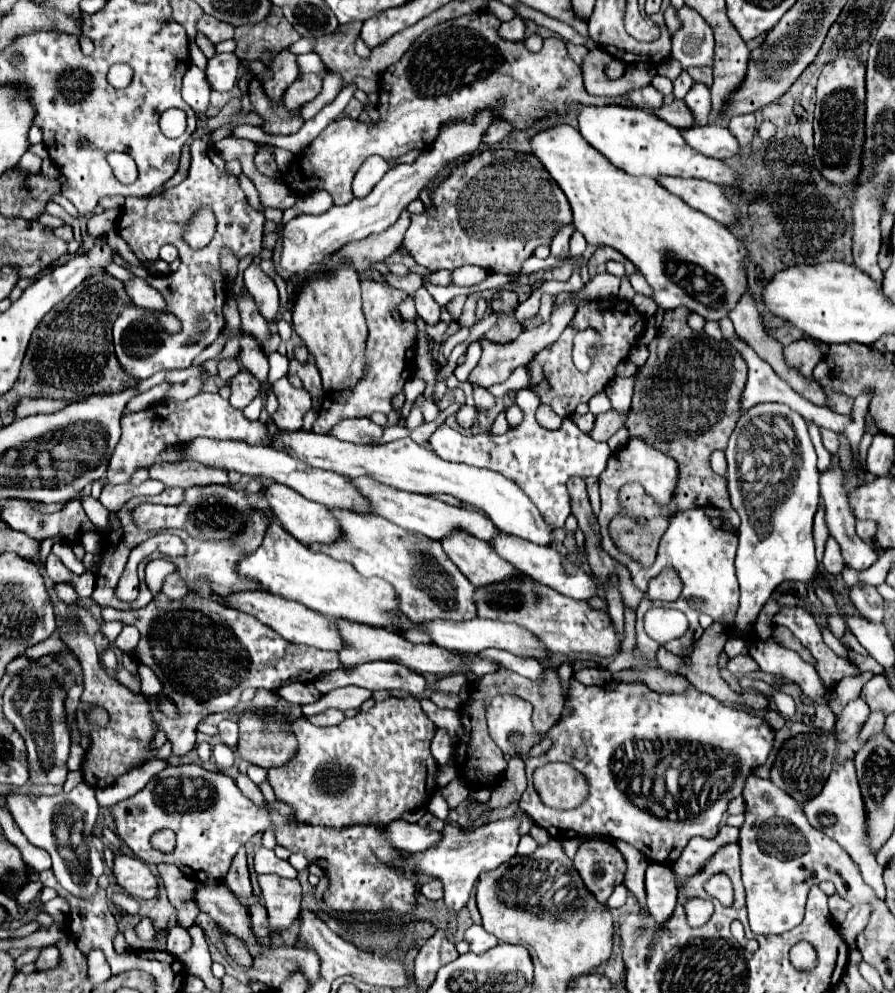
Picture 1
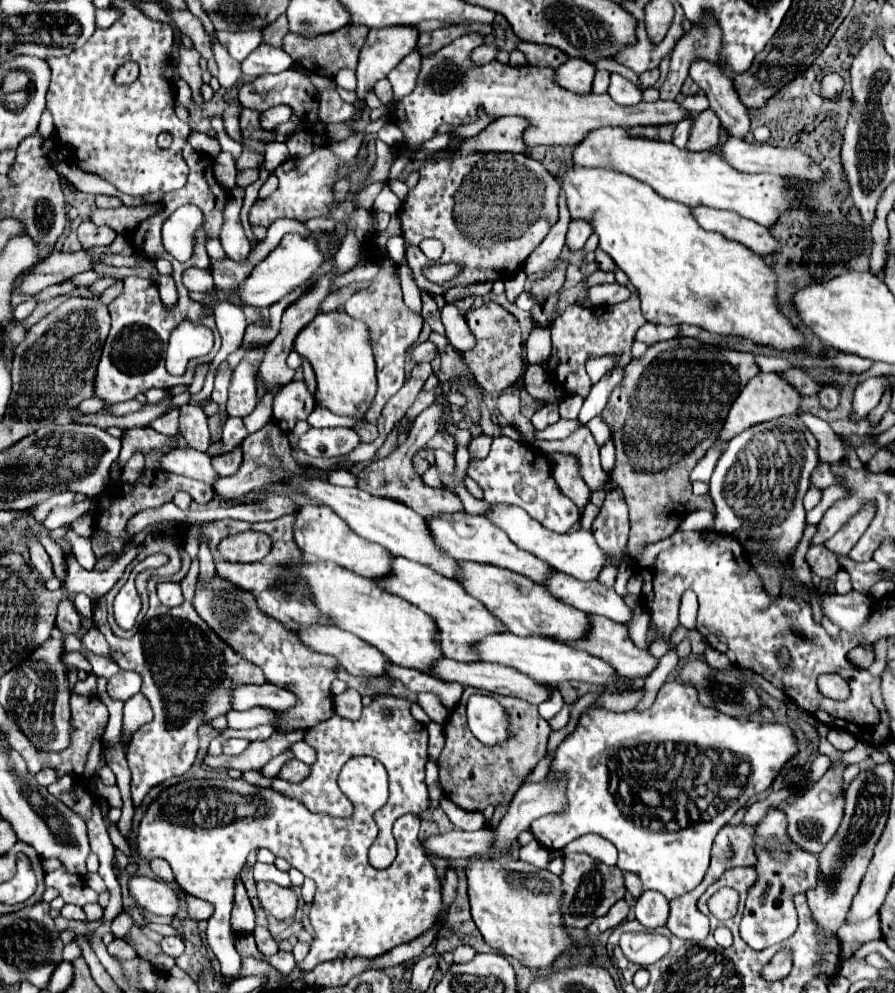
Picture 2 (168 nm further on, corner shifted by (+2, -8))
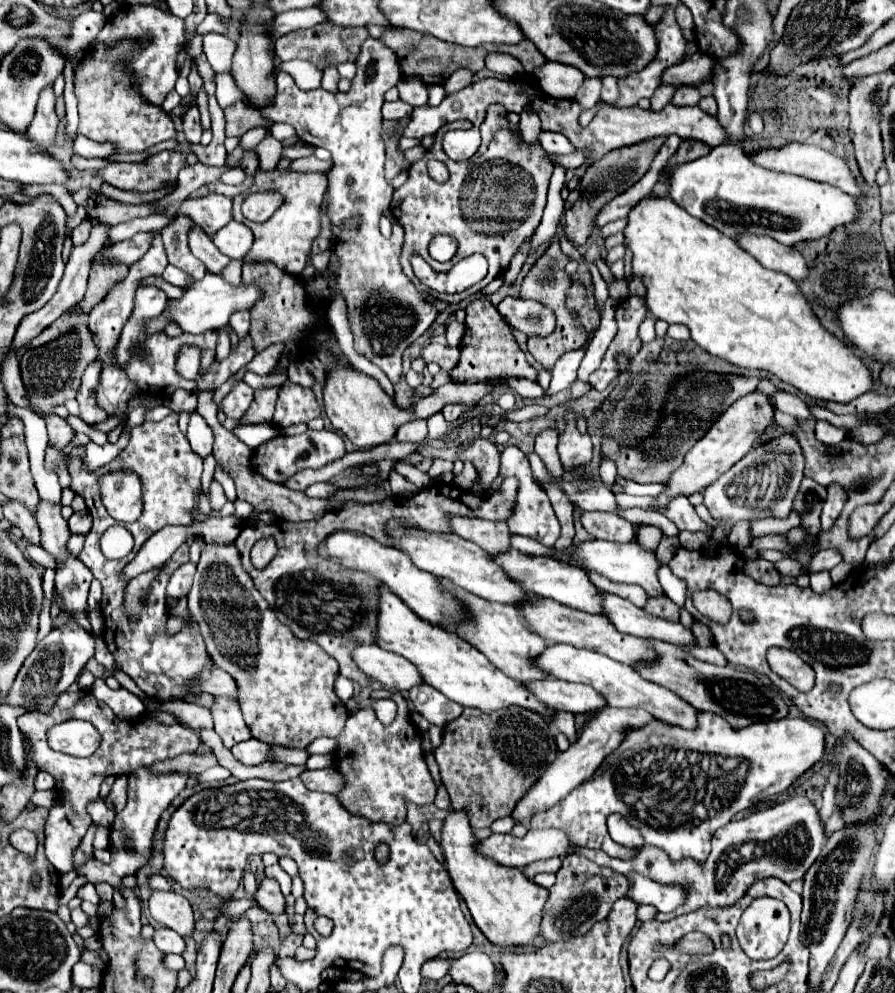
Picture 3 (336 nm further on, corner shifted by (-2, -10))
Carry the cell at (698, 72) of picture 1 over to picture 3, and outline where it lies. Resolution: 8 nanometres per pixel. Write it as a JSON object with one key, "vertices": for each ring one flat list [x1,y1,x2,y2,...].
{"vertices":[[679,86,675,96,673,96,673,104,677,106,695,106,699,102,701,94,697,86]]}

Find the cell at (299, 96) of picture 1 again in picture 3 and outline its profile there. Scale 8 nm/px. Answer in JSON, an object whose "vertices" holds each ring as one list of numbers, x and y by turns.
{"vertices":[[263,126,251,128,251,130,241,138,241,144,243,144,245,148,255,148,267,134,269,134,269,128,263,128]]}

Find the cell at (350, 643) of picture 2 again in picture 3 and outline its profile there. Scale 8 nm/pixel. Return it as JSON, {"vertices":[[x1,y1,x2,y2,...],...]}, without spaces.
{"vertices":[[377,644,355,646,353,660,367,678,377,680,381,686,389,690,401,692,423,682,419,678,417,668,407,658,387,652]]}

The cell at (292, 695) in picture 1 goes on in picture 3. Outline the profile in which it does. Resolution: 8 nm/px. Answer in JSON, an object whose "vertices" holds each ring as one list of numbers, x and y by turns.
{"vertices":[[213,668,211,672,203,672,203,676,197,682,197,692,209,692,215,696,229,696,229,698,237,700,237,684,221,668]]}

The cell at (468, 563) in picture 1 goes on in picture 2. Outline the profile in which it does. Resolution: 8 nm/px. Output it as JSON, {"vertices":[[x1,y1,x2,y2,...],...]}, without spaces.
{"vertices":[[461,562,461,584,463,588,481,600,491,614,503,620,509,632,519,634,519,636,545,636,561,642,569,640,579,640,585,638,591,622,589,616,561,600,557,600,545,586,539,586,521,574,513,574,511,570,503,570,497,566,487,566,487,564,475,564,475,562]]}

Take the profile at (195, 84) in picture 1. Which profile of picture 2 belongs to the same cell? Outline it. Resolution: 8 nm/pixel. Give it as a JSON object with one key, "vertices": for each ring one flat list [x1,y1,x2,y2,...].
{"vertices":[[177,80,175,82,175,98,177,98,177,102,179,104,183,104,185,108,189,108,191,106,191,90,189,90,189,86,187,86,187,82,183,82,183,80]]}

